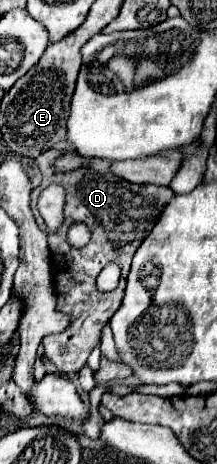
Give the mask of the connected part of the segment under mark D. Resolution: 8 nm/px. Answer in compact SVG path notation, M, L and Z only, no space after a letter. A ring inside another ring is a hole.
M60 142L52 150L42 152L36 162L44 176L42 184L32 190L32 212L36 218L36 224L42 232L48 234L48 246L54 258L54 280L56 280L56 294L58 294L58 306L56 310L62 314L68 314L70 326L60 334L50 334L42 340L44 356L58 368L60 374L78 372L82 364L88 360L92 348L98 344L102 326L112 318L112 314L120 308L124 288L126 288L126 276L130 272L132 256L136 254L138 246L146 238L146 234L156 226L160 214L164 212L164 206L172 200L174 192L168 186L156 186L156 184L132 184L124 178L118 178L110 170L110 162L104 158L86 158L88 166L70 170L70 172L56 172L54 162L58 156L78 156L72 142ZM50 184L60 184L66 190L66 204L64 204L64 222L56 232L48 232L46 222L42 220L36 202L44 188ZM72 222L86 222L92 230L92 238L88 246L84 248L72 248L66 242L66 230ZM108 262L120 262L122 266L122 278L114 292L98 292L96 290L96 276Z

